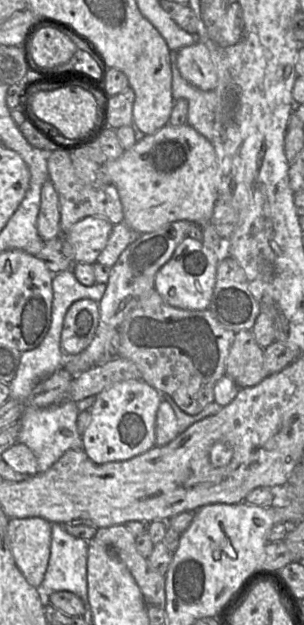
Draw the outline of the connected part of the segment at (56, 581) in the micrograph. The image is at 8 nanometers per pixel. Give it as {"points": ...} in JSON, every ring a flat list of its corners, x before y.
{"points":[[51,523,50,558,44,580,37,587,45,606,51,593,68,591,78,595,88,609,88,544,68,534,61,524]]}

